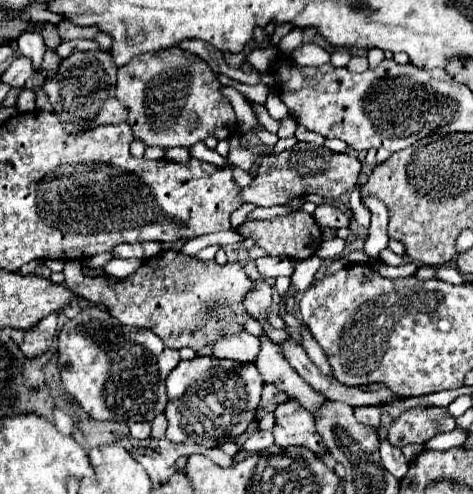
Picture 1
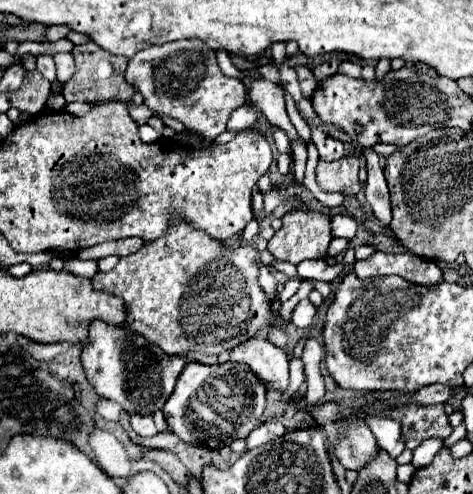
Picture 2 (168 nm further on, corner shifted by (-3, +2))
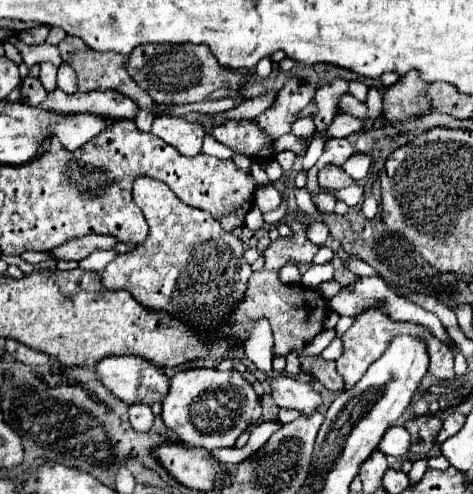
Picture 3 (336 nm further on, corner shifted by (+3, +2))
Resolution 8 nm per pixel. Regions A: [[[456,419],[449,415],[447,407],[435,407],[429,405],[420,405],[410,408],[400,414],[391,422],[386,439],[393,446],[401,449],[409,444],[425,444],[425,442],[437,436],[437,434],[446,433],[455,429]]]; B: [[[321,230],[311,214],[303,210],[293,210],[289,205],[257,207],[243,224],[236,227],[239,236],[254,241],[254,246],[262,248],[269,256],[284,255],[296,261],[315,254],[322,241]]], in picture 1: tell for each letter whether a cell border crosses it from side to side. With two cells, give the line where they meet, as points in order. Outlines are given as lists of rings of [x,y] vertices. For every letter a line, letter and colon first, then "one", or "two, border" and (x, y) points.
A: one
B: two, border (294, 211), (263, 219), (248, 219)

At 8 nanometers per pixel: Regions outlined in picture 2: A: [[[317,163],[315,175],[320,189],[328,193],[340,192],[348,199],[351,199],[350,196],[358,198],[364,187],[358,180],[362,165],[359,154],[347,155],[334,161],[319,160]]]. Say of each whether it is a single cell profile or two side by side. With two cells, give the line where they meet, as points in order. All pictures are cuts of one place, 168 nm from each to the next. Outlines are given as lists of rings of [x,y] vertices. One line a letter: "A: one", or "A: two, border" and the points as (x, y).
A: one

